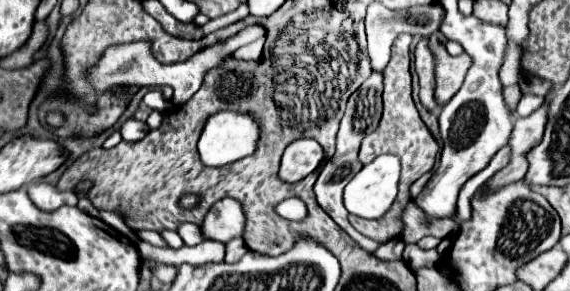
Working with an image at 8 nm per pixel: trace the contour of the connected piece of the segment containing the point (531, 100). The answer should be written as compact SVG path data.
M523 94L521 100L519 100L519 106L517 106L517 114L519 114L519 116L529 116L529 114L538 109L543 102L543 97L533 94Z

